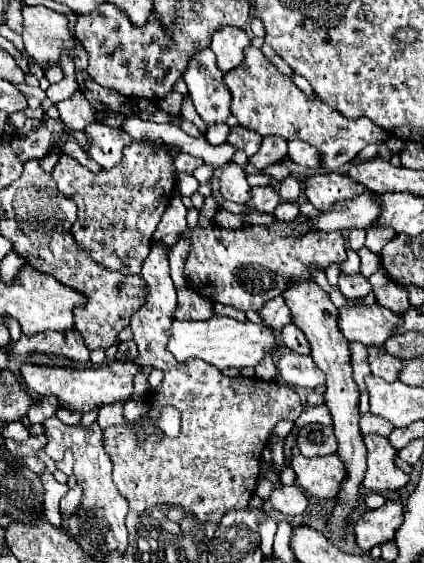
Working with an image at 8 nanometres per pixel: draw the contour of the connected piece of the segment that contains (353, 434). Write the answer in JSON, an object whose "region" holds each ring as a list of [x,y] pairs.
{"region":[[[310,278],[310,280],[296,280],[288,284],[282,298],[286,300],[290,312],[292,312],[292,324],[296,324],[304,336],[308,338],[312,352],[310,356],[318,364],[318,368],[326,374],[326,406],[332,412],[334,418],[334,434],[338,440],[338,456],[342,458],[344,466],[348,468],[348,476],[340,488],[340,502],[328,522],[328,528],[334,536],[342,536],[344,528],[348,524],[348,518],[352,514],[352,508],[356,506],[360,484],[366,472],[366,448],[360,436],[360,412],[358,412],[358,386],[352,380],[352,364],[350,364],[350,348],[348,340],[344,340],[340,328],[338,328],[338,308],[332,304],[330,296]]]}

